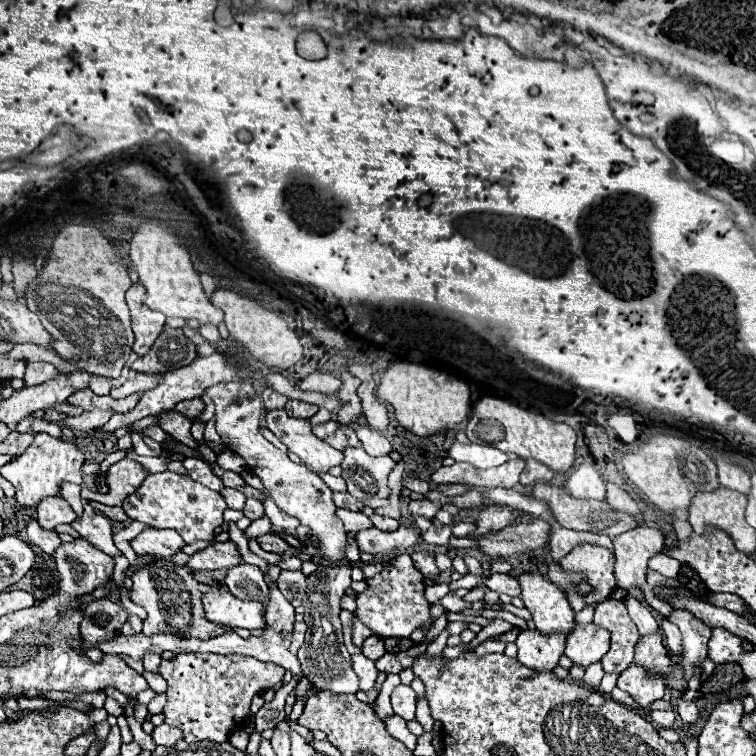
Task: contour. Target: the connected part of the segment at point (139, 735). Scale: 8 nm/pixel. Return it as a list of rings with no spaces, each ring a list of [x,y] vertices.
[[[129,700],[129,704],[125,706],[125,718],[127,718],[127,722],[129,722],[129,728],[131,728],[131,732],[133,732],[133,742],[137,742],[143,750],[149,750],[149,752],[153,752],[155,748],[157,748],[157,744],[153,742],[153,738],[141,728],[141,724],[133,718],[133,704],[137,704],[137,700]]]

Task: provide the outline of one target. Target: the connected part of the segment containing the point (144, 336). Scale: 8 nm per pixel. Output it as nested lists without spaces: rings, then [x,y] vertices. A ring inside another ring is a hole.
[[[133,284],[127,290],[127,306],[131,310],[131,322],[135,332],[133,352],[137,352],[139,356],[151,350],[155,338],[161,334],[165,324],[165,316],[161,312],[151,312],[143,304],[143,294],[145,294],[145,288],[141,284]]]

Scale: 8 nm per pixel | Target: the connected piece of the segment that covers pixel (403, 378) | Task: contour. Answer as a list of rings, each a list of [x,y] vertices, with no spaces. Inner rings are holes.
[[[393,364],[387,368],[387,372],[381,376],[381,384],[377,386],[377,396],[391,404],[395,410],[397,422],[413,432],[415,436],[433,436],[439,430],[453,428],[461,422],[465,422],[471,414],[471,390],[469,386],[453,376],[447,376],[445,372],[439,372],[435,368],[427,368],[421,364]]]

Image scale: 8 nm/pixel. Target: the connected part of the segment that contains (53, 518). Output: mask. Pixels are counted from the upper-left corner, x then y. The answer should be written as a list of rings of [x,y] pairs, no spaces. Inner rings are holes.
[[[47,498],[37,506],[37,522],[47,530],[55,530],[61,524],[71,524],[75,518],[75,512],[63,498]]]

